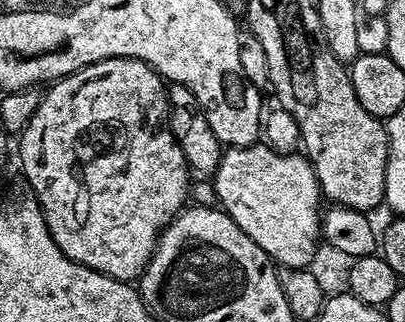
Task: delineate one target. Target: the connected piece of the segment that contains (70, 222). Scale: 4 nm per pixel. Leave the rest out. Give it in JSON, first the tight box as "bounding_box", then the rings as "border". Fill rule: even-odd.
{"bounding_box":[18,59,193,281],"border":[[[102,59],[85,69],[75,71],[72,75],[64,75],[62,79],[50,84],[46,88],[41,105],[37,113],[29,121],[29,125],[18,136],[19,163],[23,166],[23,175],[27,178],[26,186],[39,203],[40,209],[47,222],[49,233],[53,241],[73,261],[93,269],[97,273],[105,273],[114,279],[124,281],[138,280],[151,255],[155,251],[155,245],[159,241],[160,234],[164,227],[184,210],[189,199],[189,192],[193,182],[192,172],[187,166],[183,151],[177,142],[176,132],[167,128],[167,111],[169,112],[169,100],[167,98],[167,87],[163,76],[157,74],[151,66],[140,59]]]}

